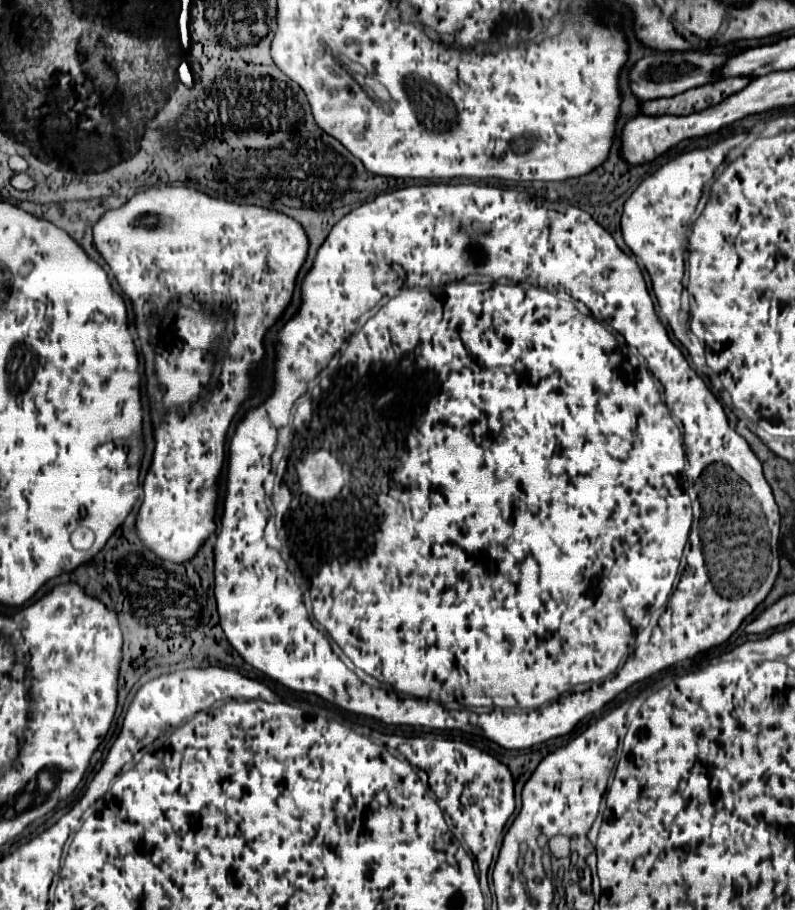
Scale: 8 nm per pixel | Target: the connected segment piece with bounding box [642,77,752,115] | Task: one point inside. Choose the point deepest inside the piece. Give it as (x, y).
(697, 99)

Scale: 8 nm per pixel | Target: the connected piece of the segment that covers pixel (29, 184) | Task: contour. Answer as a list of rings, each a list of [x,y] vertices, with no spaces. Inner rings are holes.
[[[16,173],[16,175],[12,177],[12,185],[14,185],[16,189],[20,189],[20,191],[28,191],[28,189],[36,187],[36,181],[34,181],[28,173]]]

